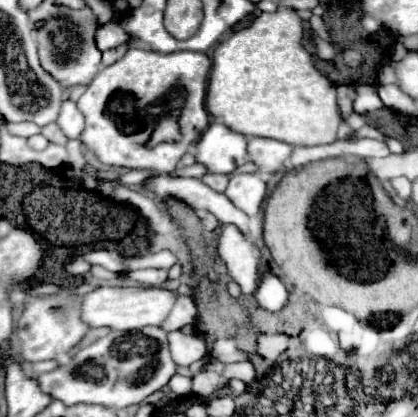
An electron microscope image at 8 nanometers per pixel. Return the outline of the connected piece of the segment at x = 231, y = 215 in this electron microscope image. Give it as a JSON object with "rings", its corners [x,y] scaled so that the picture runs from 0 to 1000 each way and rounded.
{"rings":[[[376,420],[356,429],[347,448],[371,458],[371,468],[385,477],[419,472],[419,477],[443,482],[462,501],[505,506],[524,525],[524,535],[557,535],[586,568],[600,568],[596,520],[581,506],[572,506],[538,468],[495,448],[481,429]]]}

